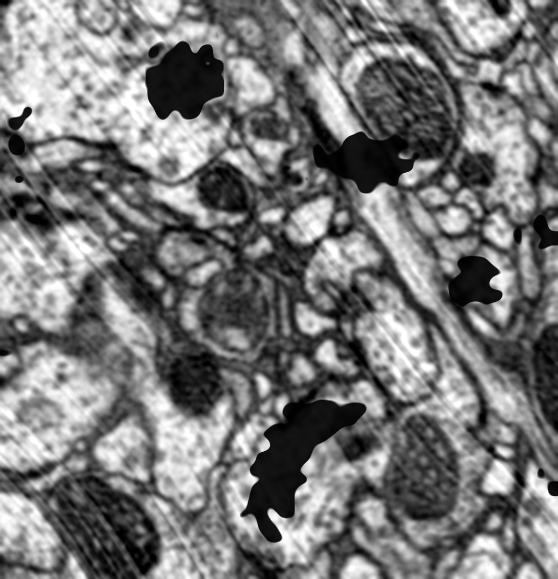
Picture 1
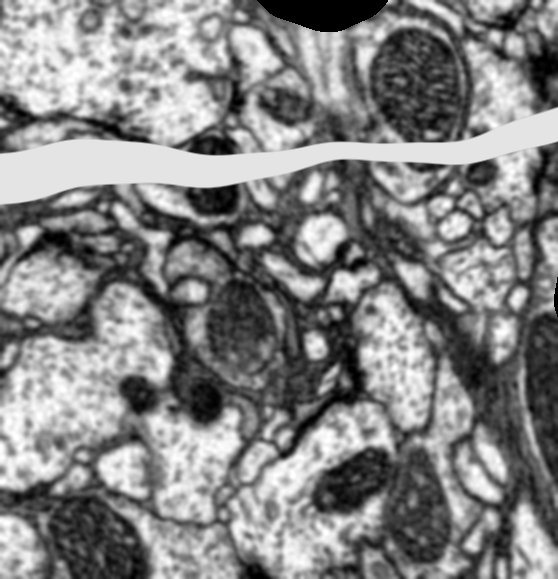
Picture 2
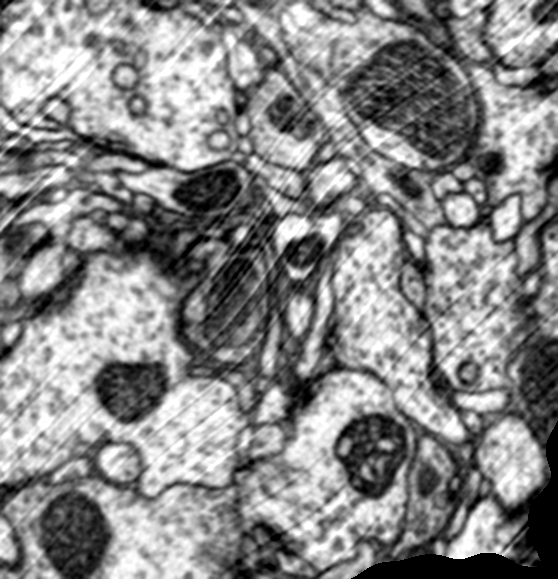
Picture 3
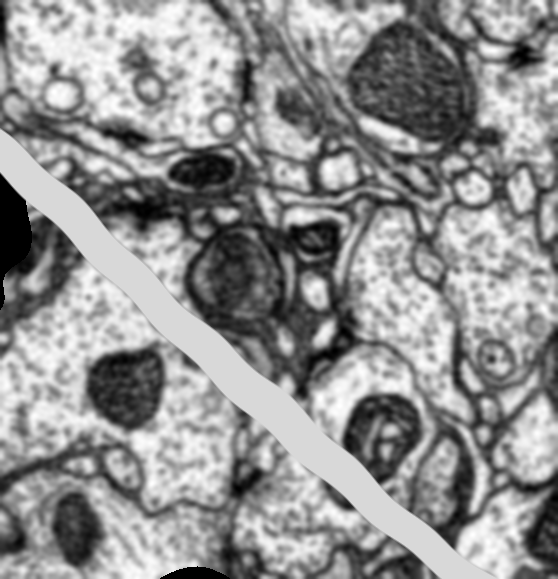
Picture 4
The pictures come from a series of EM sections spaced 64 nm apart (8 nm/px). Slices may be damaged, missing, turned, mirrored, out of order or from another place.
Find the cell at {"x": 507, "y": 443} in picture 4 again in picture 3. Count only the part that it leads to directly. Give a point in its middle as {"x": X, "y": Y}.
{"x": 510, "y": 457}

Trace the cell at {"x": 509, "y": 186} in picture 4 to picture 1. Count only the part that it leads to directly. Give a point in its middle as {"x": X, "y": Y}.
{"x": 496, "y": 229}

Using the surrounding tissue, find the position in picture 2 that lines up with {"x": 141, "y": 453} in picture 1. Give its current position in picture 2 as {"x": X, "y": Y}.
{"x": 142, "y": 472}

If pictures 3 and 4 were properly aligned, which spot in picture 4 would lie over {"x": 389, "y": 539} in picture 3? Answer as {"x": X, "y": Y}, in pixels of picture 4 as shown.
{"x": 369, "y": 550}

